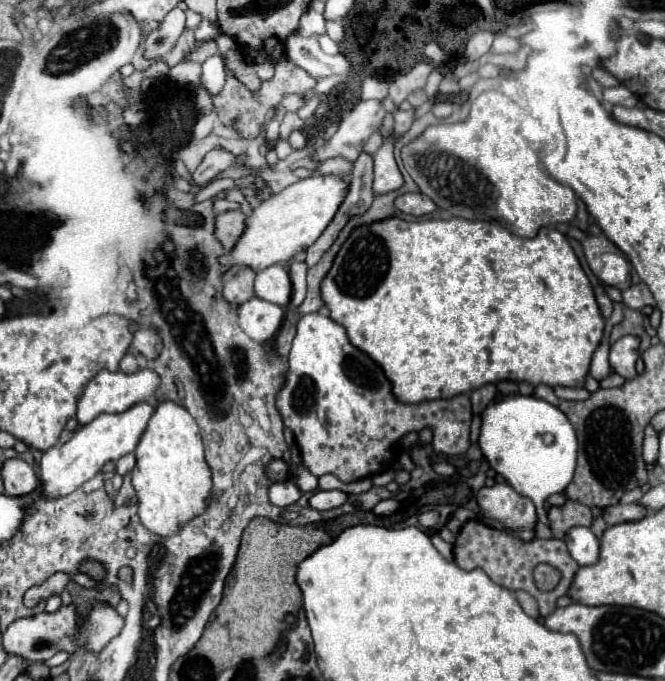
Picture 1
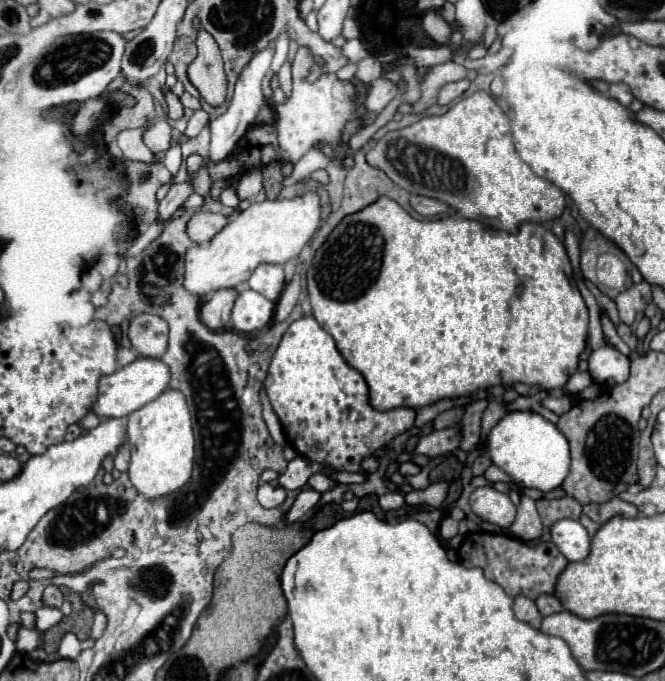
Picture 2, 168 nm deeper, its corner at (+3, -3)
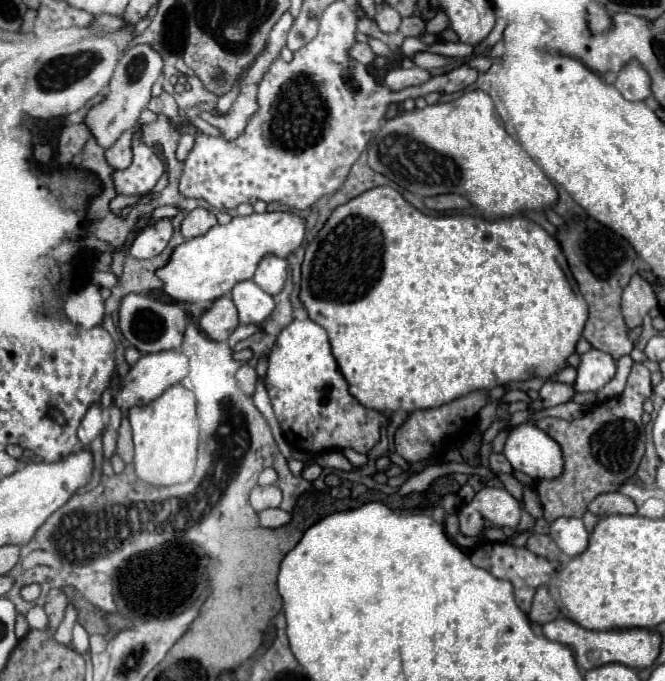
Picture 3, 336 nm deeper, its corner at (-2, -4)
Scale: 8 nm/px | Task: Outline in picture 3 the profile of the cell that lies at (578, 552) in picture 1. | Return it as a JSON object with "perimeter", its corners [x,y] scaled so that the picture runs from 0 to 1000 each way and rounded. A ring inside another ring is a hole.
{"perimeter":[[[836,761],[827,769],[827,787],[857,819],[875,814],[884,802],[884,781],[872,761]]]}

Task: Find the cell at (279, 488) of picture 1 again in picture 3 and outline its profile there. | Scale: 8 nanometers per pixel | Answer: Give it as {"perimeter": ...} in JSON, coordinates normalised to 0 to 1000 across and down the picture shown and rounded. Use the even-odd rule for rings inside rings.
{"perimeter":[[[382,714],[376,722],[376,743],[391,752],[400,746],[418,746],[424,737],[424,722],[418,714]]]}

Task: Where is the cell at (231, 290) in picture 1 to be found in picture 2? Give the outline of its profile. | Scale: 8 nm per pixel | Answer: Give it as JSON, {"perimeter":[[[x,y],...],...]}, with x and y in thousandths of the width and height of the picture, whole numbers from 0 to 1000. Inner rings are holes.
{"perimeter":[[[329,424],[302,448],[302,468],[314,483],[341,483],[347,477],[347,451],[356,439],[356,424]]]}

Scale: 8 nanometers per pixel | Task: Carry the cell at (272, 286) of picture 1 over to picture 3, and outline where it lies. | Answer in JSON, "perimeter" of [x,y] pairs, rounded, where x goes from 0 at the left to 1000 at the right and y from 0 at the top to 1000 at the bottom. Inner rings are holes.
{"perimeter":[[[397,376],[397,382],[391,382],[385,405],[379,408],[397,429],[403,432],[418,432],[430,414],[430,402],[433,402],[433,385],[421,376]]]}

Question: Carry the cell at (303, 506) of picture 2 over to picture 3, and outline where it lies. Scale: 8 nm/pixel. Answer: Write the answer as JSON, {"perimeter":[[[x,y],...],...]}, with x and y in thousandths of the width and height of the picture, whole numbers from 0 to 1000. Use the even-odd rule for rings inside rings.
{"perimeter":[[[403,746],[388,755],[388,769],[397,775],[421,775],[430,767],[436,767],[436,755],[418,746]]]}

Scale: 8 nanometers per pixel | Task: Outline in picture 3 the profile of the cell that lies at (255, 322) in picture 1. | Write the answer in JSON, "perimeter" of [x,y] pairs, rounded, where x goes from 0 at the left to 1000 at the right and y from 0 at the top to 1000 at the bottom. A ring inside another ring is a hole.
{"perimeter":[[[379,411],[358,414],[349,423],[349,441],[352,441],[355,452],[358,452],[358,461],[361,461],[361,473],[364,476],[391,476],[412,455],[409,435],[400,432]]]}

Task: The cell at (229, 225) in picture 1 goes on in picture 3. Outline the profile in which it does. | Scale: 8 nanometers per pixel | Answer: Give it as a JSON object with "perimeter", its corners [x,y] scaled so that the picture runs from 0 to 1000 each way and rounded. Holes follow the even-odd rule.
{"perimeter":[[[292,305],[289,311],[283,311],[283,317],[274,323],[274,332],[271,332],[271,341],[274,347],[283,352],[283,349],[295,349],[295,347],[304,347],[307,341],[313,341],[319,332],[325,332],[328,323],[322,317],[322,311],[316,308],[307,308],[307,305]]]}

